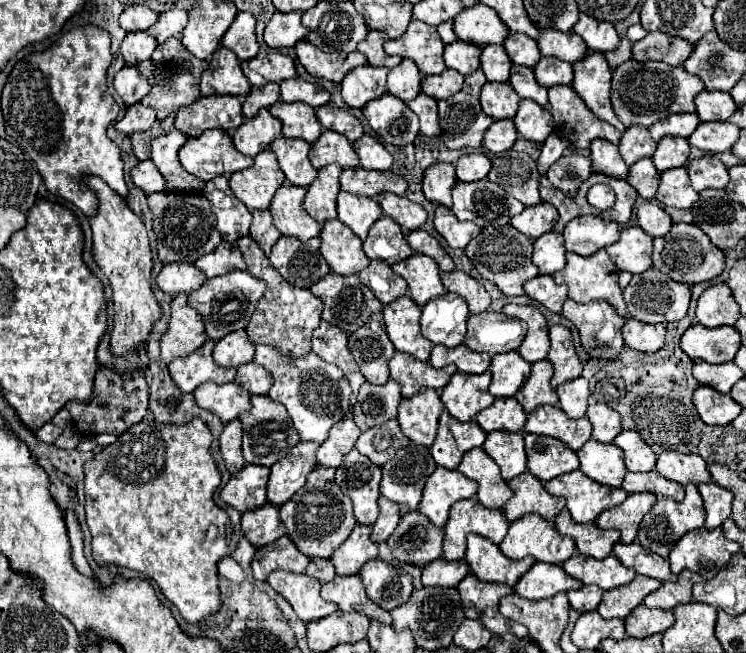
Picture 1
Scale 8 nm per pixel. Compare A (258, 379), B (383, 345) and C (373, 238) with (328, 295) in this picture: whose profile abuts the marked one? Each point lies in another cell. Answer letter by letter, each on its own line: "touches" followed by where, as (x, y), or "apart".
A: apart
B: touches (365, 322)
C: apart

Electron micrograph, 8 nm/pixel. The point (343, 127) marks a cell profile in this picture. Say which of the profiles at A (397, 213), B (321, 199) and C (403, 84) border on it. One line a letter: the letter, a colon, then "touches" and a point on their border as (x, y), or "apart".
A: apart
B: apart
C: apart

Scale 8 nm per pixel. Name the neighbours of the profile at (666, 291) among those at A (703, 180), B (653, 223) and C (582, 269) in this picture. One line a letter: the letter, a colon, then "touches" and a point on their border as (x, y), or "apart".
A: apart
B: apart
C: touches (625, 302)

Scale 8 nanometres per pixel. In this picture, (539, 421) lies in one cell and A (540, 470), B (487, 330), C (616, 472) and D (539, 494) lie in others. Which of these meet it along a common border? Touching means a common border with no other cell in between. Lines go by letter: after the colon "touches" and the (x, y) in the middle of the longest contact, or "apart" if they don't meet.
A: touches (552, 438)
B: apart
C: touches (583, 444)
D: apart

